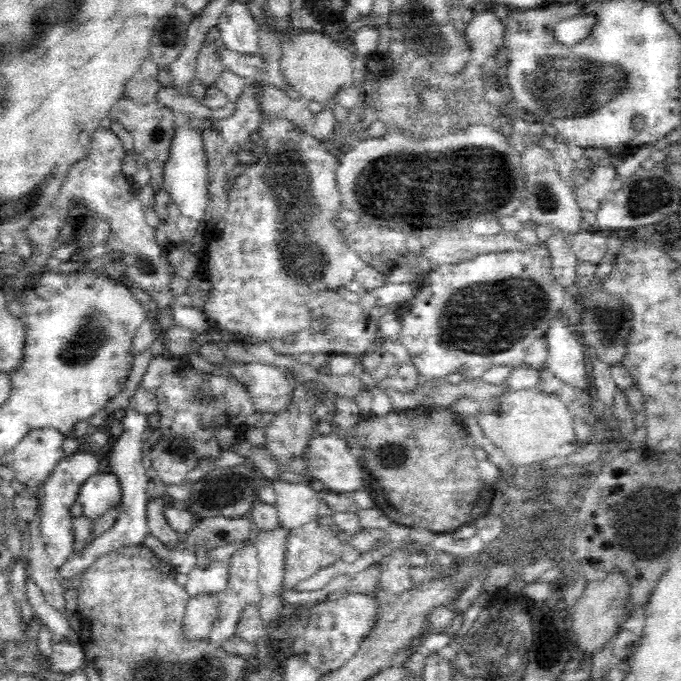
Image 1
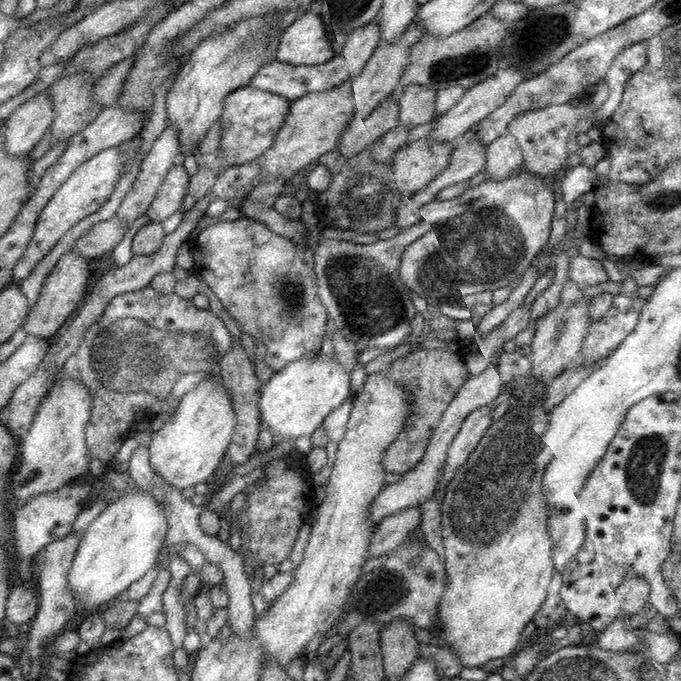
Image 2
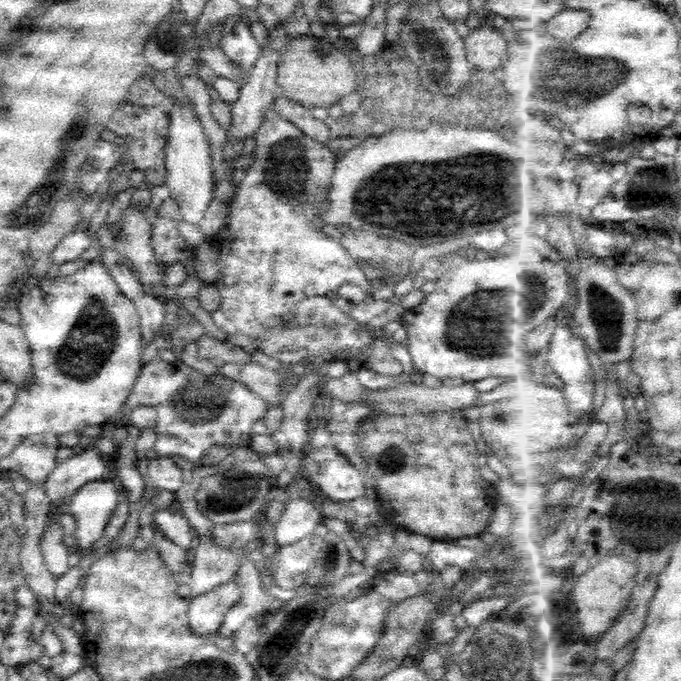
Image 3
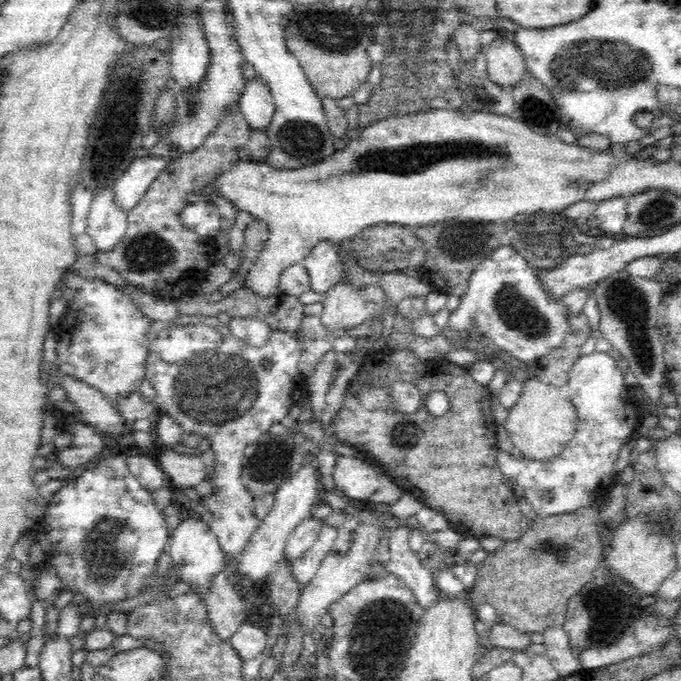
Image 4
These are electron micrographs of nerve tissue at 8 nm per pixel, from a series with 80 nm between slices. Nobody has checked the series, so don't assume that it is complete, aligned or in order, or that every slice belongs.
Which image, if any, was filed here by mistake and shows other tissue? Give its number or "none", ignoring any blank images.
2

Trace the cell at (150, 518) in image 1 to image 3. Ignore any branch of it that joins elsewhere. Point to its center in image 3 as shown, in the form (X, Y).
(177, 559)

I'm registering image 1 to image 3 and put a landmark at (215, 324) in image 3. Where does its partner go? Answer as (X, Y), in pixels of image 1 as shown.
(215, 317)

